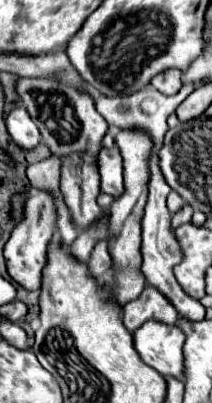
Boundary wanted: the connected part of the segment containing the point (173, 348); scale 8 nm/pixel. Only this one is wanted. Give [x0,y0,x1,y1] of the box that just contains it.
[134,322,184,382]

